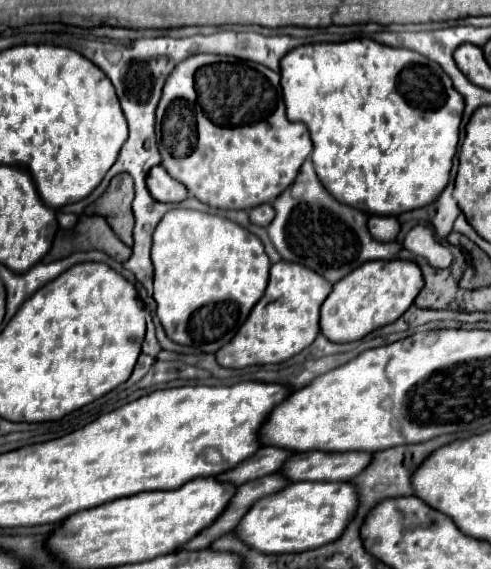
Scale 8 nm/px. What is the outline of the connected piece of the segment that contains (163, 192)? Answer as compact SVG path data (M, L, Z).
M161 165L153 167L147 175L149 193L161 203L181 203L187 197L187 189L175 181Z

